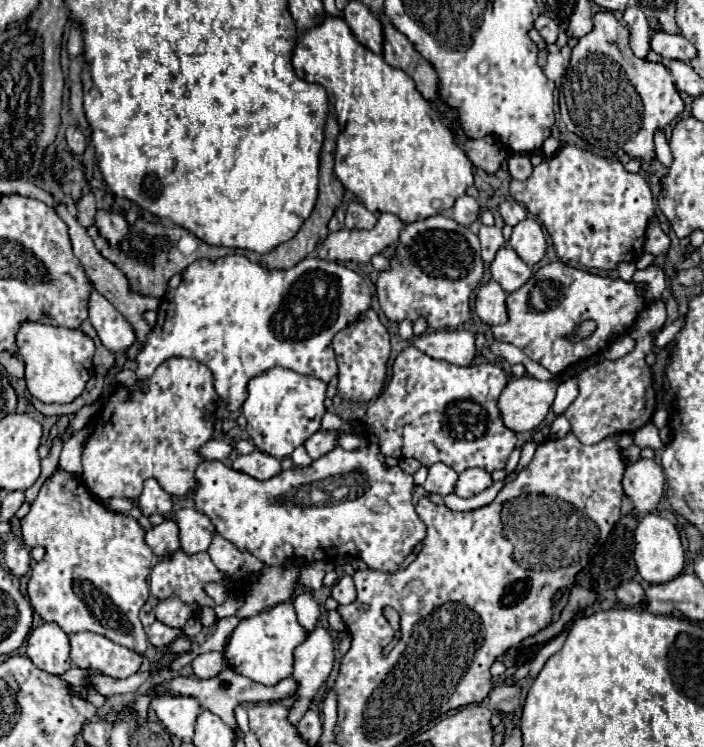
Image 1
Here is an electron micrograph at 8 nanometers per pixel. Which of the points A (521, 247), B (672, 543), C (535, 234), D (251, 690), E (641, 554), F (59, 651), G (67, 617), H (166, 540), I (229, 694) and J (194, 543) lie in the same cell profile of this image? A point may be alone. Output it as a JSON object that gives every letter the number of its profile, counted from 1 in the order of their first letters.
{"A":1,"B":2,"C":1,"D":3,"E":2,"F":4,"G":5,"H":6,"I":3,"J":7}

